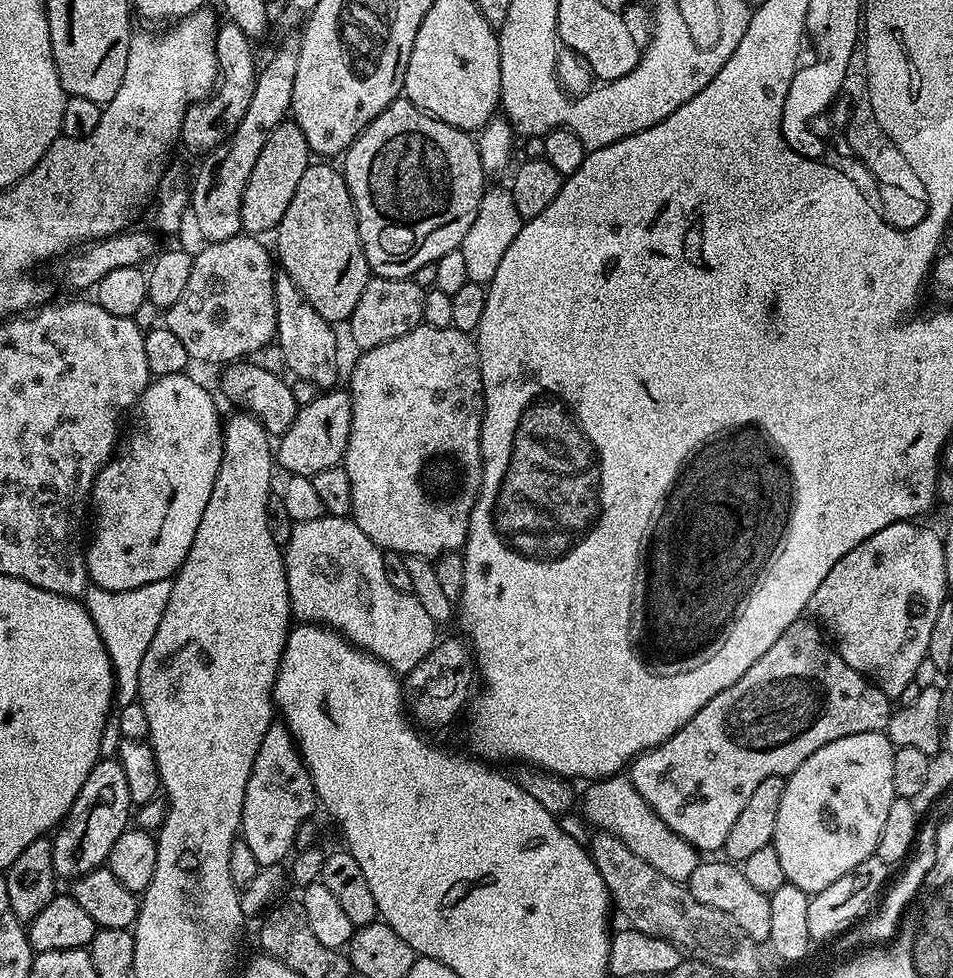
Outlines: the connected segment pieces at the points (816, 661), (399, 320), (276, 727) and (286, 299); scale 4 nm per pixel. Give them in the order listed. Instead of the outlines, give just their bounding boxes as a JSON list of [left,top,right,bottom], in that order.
[[630,618,894,854],[348,276,425,350],[239,722,318,866],[274,276,338,390]]

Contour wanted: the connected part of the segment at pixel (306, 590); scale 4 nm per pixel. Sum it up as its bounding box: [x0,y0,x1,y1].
[283,516,438,674]

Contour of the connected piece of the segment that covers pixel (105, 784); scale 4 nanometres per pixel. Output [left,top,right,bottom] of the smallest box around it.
[51,758,133,877]

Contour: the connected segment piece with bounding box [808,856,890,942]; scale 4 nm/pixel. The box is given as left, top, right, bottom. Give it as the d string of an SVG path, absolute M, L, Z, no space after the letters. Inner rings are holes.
M871 856L866 858L866 862L854 866L854 870L850 870L850 874L842 874L842 878L838 878L838 882L830 882L830 886L826 886L826 890L811 893L808 902L810 906L808 929L812 941L832 942L860 920L877 903L878 897L884 892L890 880L888 872L890 872L889 864L882 862L882 858Z

